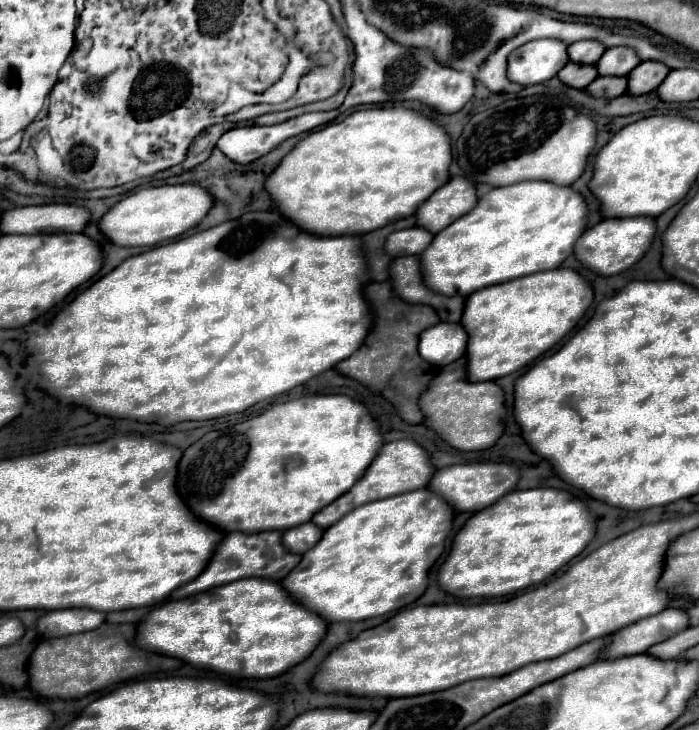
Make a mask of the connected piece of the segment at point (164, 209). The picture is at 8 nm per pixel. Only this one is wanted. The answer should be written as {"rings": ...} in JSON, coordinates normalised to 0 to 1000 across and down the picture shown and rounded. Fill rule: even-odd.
{"rings":[[[260,251],[260,253],[229,253],[200,259],[180,273],[169,275],[146,300],[143,314],[160,327],[166,336],[175,338],[217,338],[232,330],[252,327],[266,316],[278,314],[303,286],[306,267],[280,253],[280,251]]]}

